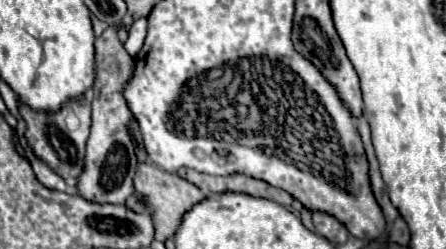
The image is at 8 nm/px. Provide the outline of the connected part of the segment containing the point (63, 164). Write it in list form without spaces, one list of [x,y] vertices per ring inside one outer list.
[[[85,95],[81,99],[71,99],[57,113],[35,111],[25,103],[19,103],[19,113],[21,119],[25,121],[25,139],[33,155],[45,161],[59,177],[63,177],[67,187],[73,189],[85,159],[85,139],[89,137],[89,119],[91,119],[89,99]]]

